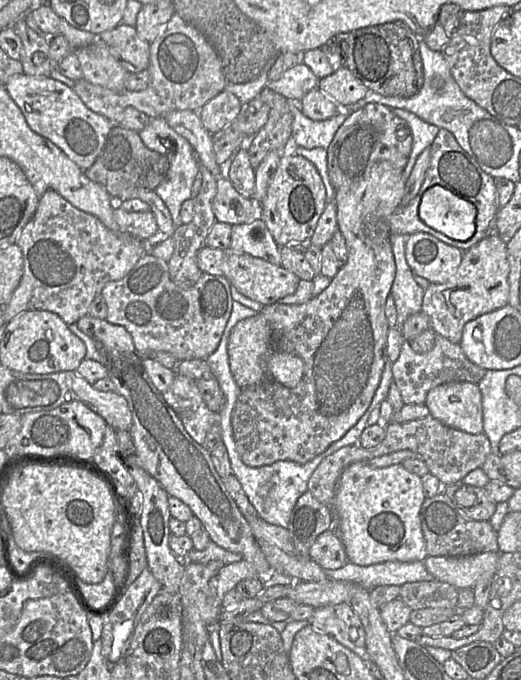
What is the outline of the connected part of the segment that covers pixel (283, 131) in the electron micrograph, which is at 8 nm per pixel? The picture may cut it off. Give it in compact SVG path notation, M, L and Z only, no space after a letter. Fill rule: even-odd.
M264 88L258 97L269 106L270 111L265 125L246 144L254 171L270 151L286 151L292 131L292 115L287 99L268 88Z

